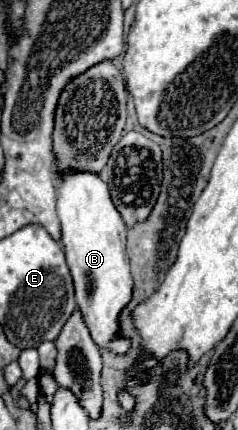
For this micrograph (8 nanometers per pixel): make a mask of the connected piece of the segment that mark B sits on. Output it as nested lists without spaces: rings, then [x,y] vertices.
[[[59,171],[55,173],[55,189],[61,241],[75,283],[77,307],[91,333],[91,339],[99,347],[125,353],[129,349],[129,341],[117,335],[117,317],[131,301],[133,291],[133,277],[129,273],[129,261],[125,253],[127,227],[109,197],[107,183],[97,173]]]

